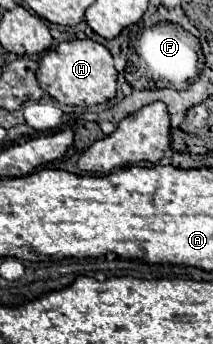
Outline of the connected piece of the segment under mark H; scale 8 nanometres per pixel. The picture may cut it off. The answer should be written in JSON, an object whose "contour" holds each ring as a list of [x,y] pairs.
{"contour":[[[90,38],[62,42],[48,50],[40,60],[40,70],[36,74],[42,90],[66,106],[94,106],[112,100],[116,96],[116,76],[118,72],[112,54]]]}

